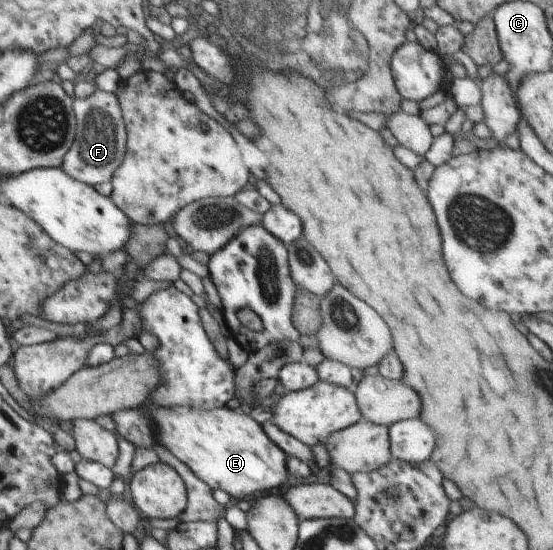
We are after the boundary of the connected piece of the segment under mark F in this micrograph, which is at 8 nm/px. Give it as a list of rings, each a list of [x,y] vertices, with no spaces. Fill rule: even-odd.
[[[96,89],[84,99],[74,97],[73,110],[77,119],[76,139],[64,156],[61,168],[70,177],[92,187],[110,184],[117,167],[123,162],[127,146],[127,131],[119,97]]]

